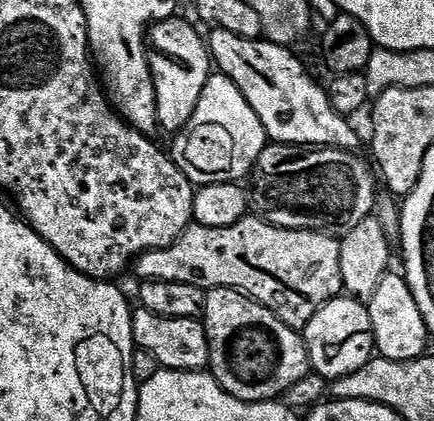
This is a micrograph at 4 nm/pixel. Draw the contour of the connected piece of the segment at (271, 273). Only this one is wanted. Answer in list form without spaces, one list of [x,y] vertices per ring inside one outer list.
[[[257,215],[243,217],[238,223],[221,229],[211,229],[193,223],[177,241],[170,243],[170,247],[155,249],[137,257],[134,262],[134,273],[135,269],[141,282],[169,281],[176,284],[194,284],[205,291],[237,289],[238,292],[254,298],[259,305],[265,305],[270,311],[274,311],[274,315],[282,319],[282,323],[297,331],[302,331],[323,305],[341,296],[344,287],[340,274],[340,242],[331,232],[318,229],[283,229]]]

